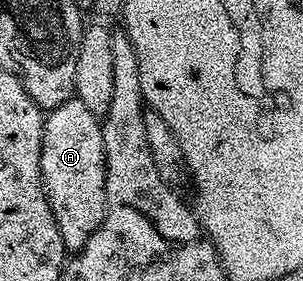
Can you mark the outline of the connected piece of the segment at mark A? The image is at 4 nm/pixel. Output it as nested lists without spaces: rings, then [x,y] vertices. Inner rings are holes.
[[[76,96],[45,115],[40,172],[60,228],[60,240],[64,240],[67,251],[82,250],[106,215],[106,153],[99,115],[88,112]]]

